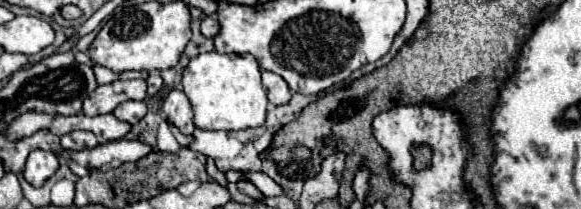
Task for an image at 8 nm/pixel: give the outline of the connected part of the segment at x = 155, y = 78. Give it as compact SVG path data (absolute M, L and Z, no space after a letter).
M151 72L149 78L147 78L147 84L149 84L149 88L147 88L147 98L153 98L153 96L161 90L161 84L163 84L161 74L159 74L159 72Z

